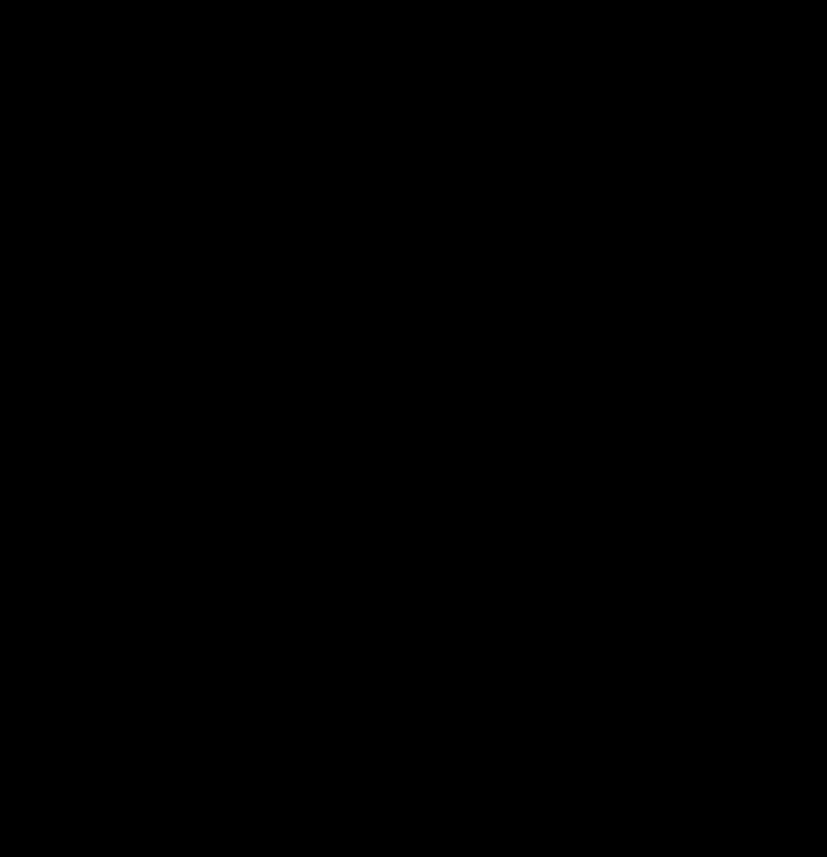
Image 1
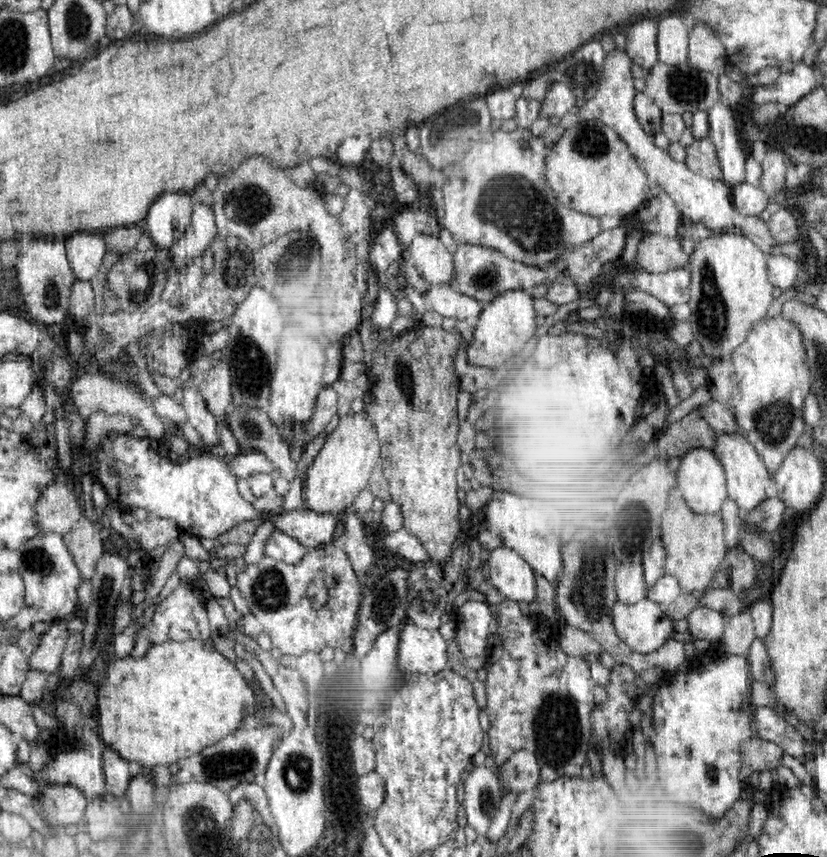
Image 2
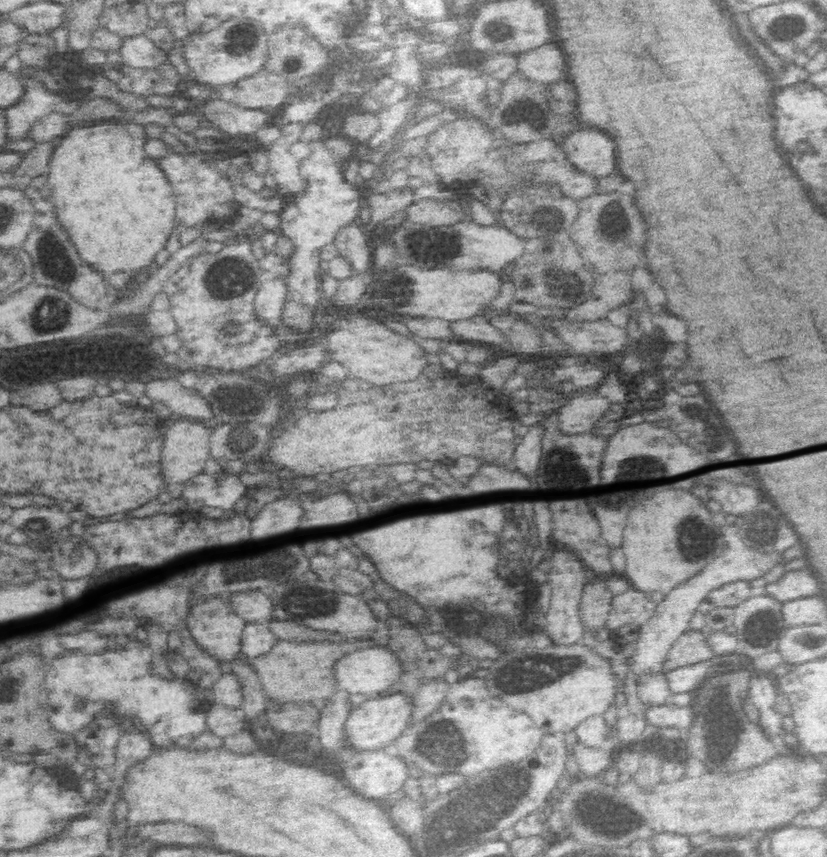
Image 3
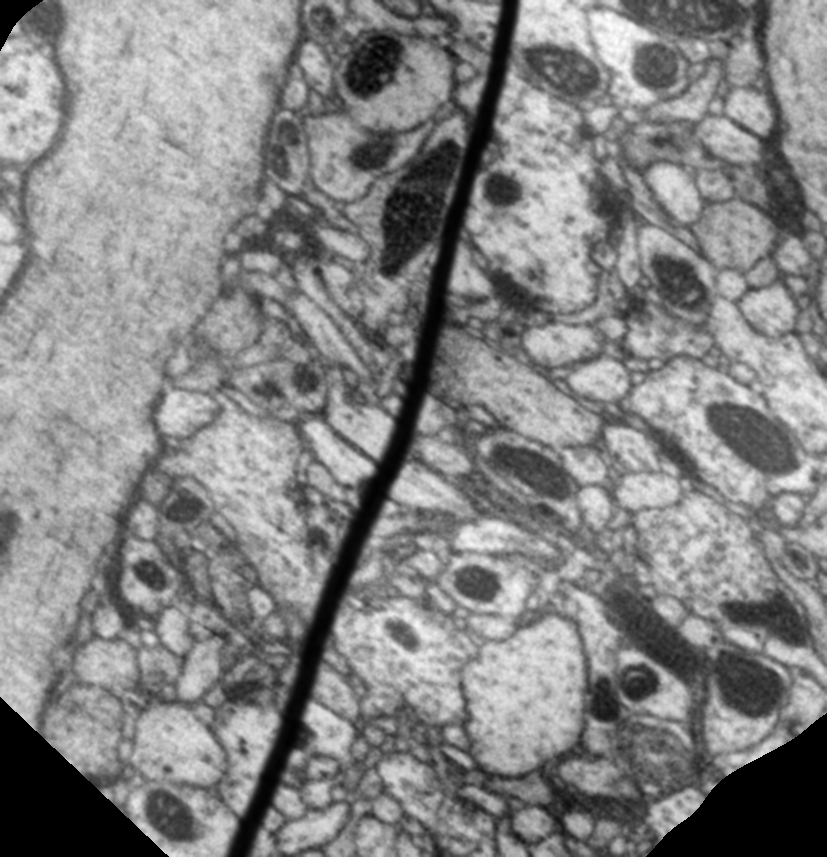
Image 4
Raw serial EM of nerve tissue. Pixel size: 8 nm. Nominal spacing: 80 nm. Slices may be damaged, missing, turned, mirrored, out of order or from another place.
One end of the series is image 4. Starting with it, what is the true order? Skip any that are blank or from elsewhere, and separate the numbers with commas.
4, 3, 2

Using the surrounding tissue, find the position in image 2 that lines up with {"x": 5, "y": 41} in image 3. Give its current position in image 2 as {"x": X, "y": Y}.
{"x": 21, "y": 794}

